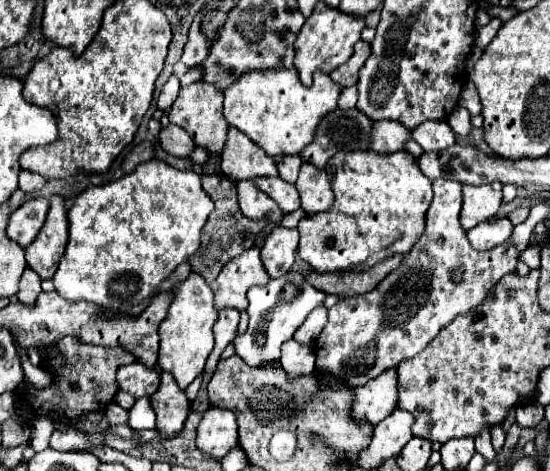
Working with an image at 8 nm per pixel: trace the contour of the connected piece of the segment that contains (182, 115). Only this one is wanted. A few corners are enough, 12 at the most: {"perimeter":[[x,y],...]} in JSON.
{"perimeter":[[205,81],[181,91],[169,121],[209,157],[227,139],[223,93]]}

